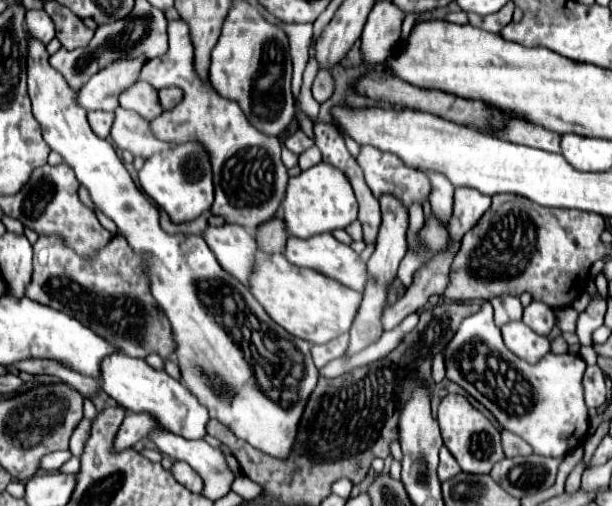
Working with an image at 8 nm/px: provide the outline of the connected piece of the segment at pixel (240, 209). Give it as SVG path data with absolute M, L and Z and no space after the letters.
M185 20L169 22L169 50L143 66L141 80L155 88L179 86L185 92L173 110L151 120L151 128L159 140L173 144L199 142L207 150L215 184L211 214L221 216L227 224L245 226L247 230L255 230L261 222L273 218L283 202L289 180L287 168L281 162L279 140L275 136L263 136L249 124L239 104L221 98L209 82L199 80L193 68L193 44Z

